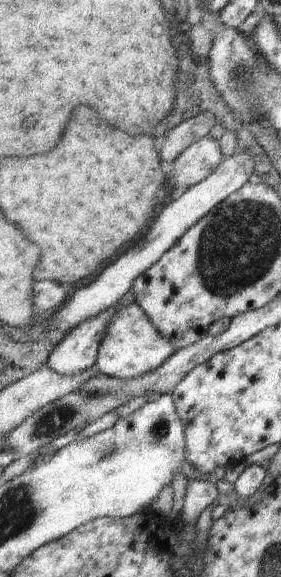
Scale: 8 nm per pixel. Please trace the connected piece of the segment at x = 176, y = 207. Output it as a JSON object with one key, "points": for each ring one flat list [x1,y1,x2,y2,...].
{"points":[[240,147,233,156,225,158,222,164,211,174,207,180,203,180,196,186,189,187,177,200,167,204,160,216,155,218,151,232,145,236,145,240,141,240,139,244,135,244,127,254,123,254,119,260,116,260,103,270,103,274,99,274,99,278,87,286,83,286,74,292,70,300,58,309,57,314,49,320,49,331,57,332,63,330,66,334,69,330,77,328,79,324,83,324,89,318,97,318,101,312,105,312,109,308,119,307,121,298,134,288,134,282,142,276,155,262,163,258,177,242,185,236,185,234,198,224,209,212,219,207,229,196,234,195,249,184,249,178,256,173,255,168,257,162,253,158,253,154,248,149]]}

